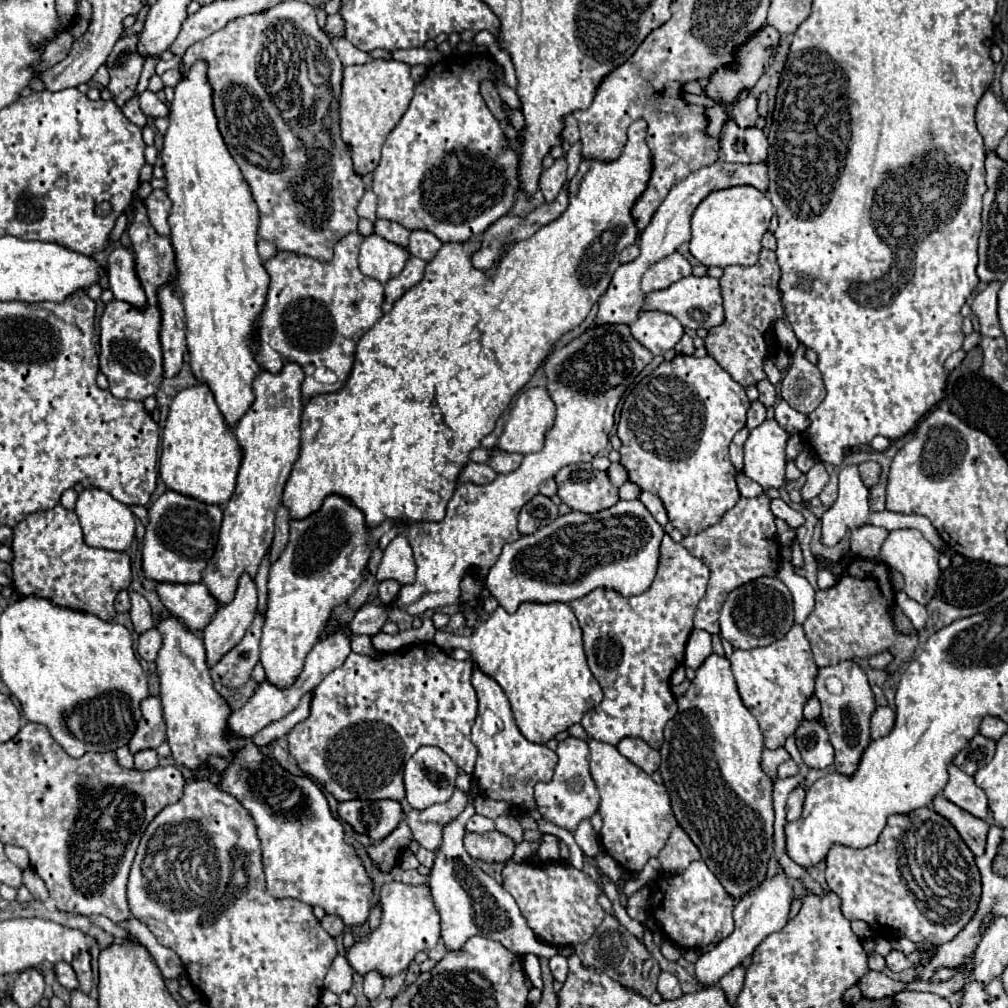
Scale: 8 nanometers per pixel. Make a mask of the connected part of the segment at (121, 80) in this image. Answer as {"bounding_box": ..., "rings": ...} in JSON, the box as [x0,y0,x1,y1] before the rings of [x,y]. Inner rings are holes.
{"bounding_box":[106,36,144,108],"rings":[[[138,36],[120,38],[110,52],[106,64],[110,70],[110,84],[106,86],[114,96],[114,102],[122,108],[134,94],[140,80],[144,58],[136,54]]]}

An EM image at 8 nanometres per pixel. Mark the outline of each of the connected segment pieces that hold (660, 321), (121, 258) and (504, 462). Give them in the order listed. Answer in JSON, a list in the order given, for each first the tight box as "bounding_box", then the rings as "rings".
[{"bounding_box":[630,312,684,356],"rings":[[[642,312],[638,320],[630,324],[630,330],[632,336],[654,356],[674,348],[684,334],[682,324],[674,316],[662,312]]]},{"bounding_box":[108,246,146,306],"rings":[[[120,246],[114,248],[108,256],[108,278],[110,278],[110,290],[114,292],[116,300],[124,300],[134,306],[144,306],[146,296],[138,282],[138,276],[134,272],[134,254],[132,250]]]},{"bounding_box":[488,452,522,474],"rings":[[[492,452],[488,466],[498,474],[510,474],[522,464],[522,454],[508,454],[508,452]]]}]

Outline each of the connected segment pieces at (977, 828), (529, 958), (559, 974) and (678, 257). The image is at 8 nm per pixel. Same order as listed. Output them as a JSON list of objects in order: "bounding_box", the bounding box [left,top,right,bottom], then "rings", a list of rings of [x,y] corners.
[{"bounding_box":[932,796,990,856],"rings":[[[936,796],[932,800],[932,810],[938,812],[940,816],[944,816],[958,830],[958,834],[962,836],[962,840],[966,842],[966,846],[972,850],[974,856],[980,856],[984,852],[986,834],[990,828],[990,824],[986,820],[980,820],[980,818],[972,816],[970,812],[964,812],[960,806],[952,804],[944,796]]]},{"bounding_box":[524,954,544,990],"rings":[[[526,954],[526,956],[524,956],[524,972],[526,972],[526,976],[530,978],[530,982],[532,982],[534,988],[544,990],[542,976],[540,976],[540,964],[538,964],[538,958],[536,958],[534,954]]]},{"bounding_box":[550,954,568,984],"rings":[[[556,954],[554,958],[550,958],[550,970],[552,970],[554,978],[564,984],[564,980],[568,976],[568,962],[566,962],[566,958],[560,956],[560,954]]]},{"bounding_box":[642,252,692,294],"rings":[[[674,252],[674,254],[670,254],[670,256],[662,258],[660,262],[652,264],[652,266],[644,272],[644,276],[642,276],[642,292],[648,294],[648,292],[652,292],[652,290],[668,288],[670,284],[674,284],[674,282],[678,282],[680,278],[690,276],[690,274],[692,274],[690,262],[688,262],[682,254]]]}]

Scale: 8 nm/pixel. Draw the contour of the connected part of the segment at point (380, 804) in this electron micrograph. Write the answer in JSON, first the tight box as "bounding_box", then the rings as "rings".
{"bounding_box":[338,800,402,842],"rings":[[[348,800],[338,804],[338,814],[358,834],[366,834],[374,842],[380,842],[398,826],[402,808],[394,800]]]}

